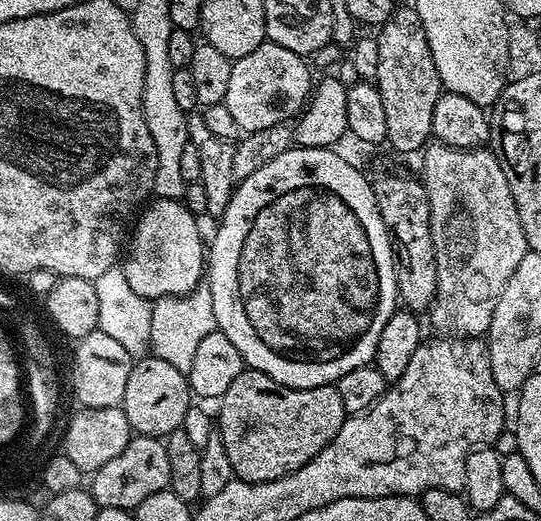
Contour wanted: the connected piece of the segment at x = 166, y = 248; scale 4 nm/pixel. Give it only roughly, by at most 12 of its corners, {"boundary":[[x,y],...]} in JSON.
{"boundary":[[181,201],[140,210],[123,257],[131,291],[181,297],[207,245]]}

